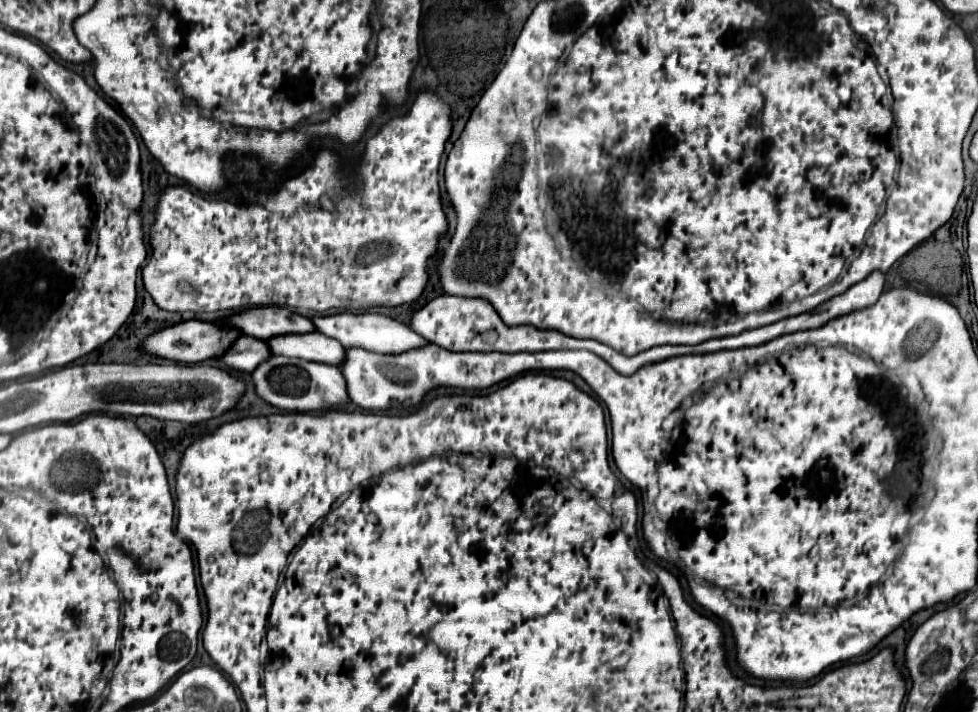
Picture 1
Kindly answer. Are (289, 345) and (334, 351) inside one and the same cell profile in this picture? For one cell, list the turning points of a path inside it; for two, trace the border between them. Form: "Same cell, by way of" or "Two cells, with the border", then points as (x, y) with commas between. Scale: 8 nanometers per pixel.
Same cell, by way of (311, 346)

